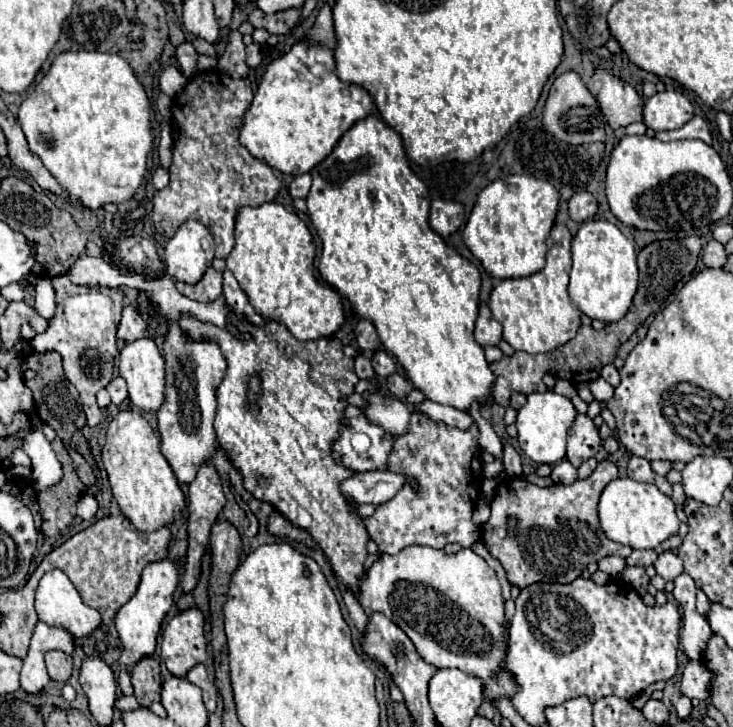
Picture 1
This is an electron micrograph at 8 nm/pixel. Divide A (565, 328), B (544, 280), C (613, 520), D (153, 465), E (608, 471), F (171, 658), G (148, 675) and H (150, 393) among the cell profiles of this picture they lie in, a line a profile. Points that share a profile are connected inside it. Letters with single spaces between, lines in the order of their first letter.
A B
C
D
E
F
G
H

